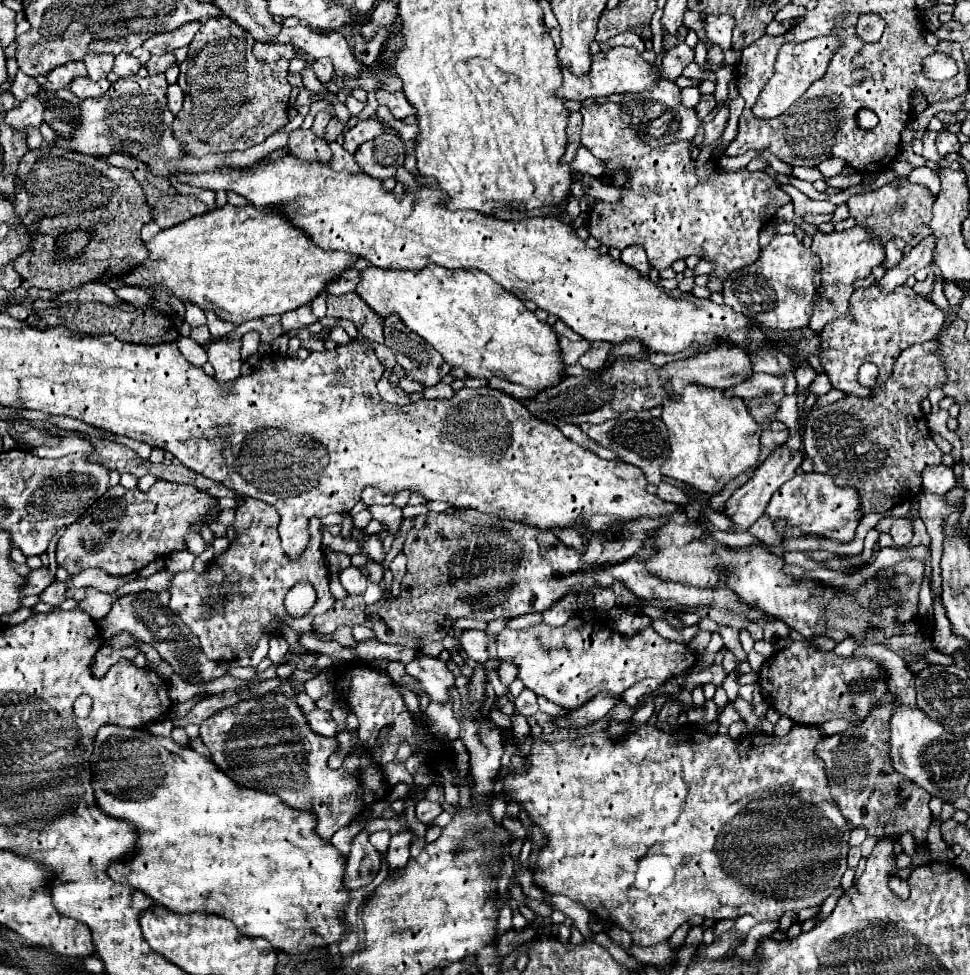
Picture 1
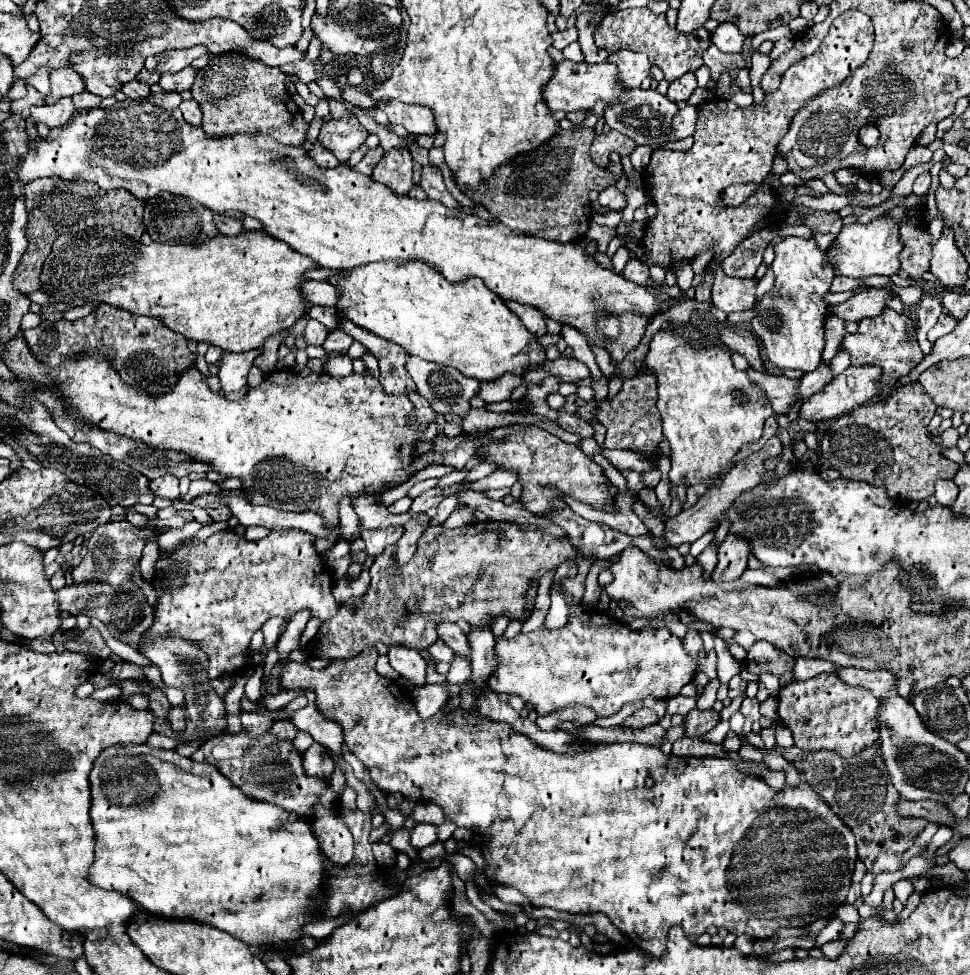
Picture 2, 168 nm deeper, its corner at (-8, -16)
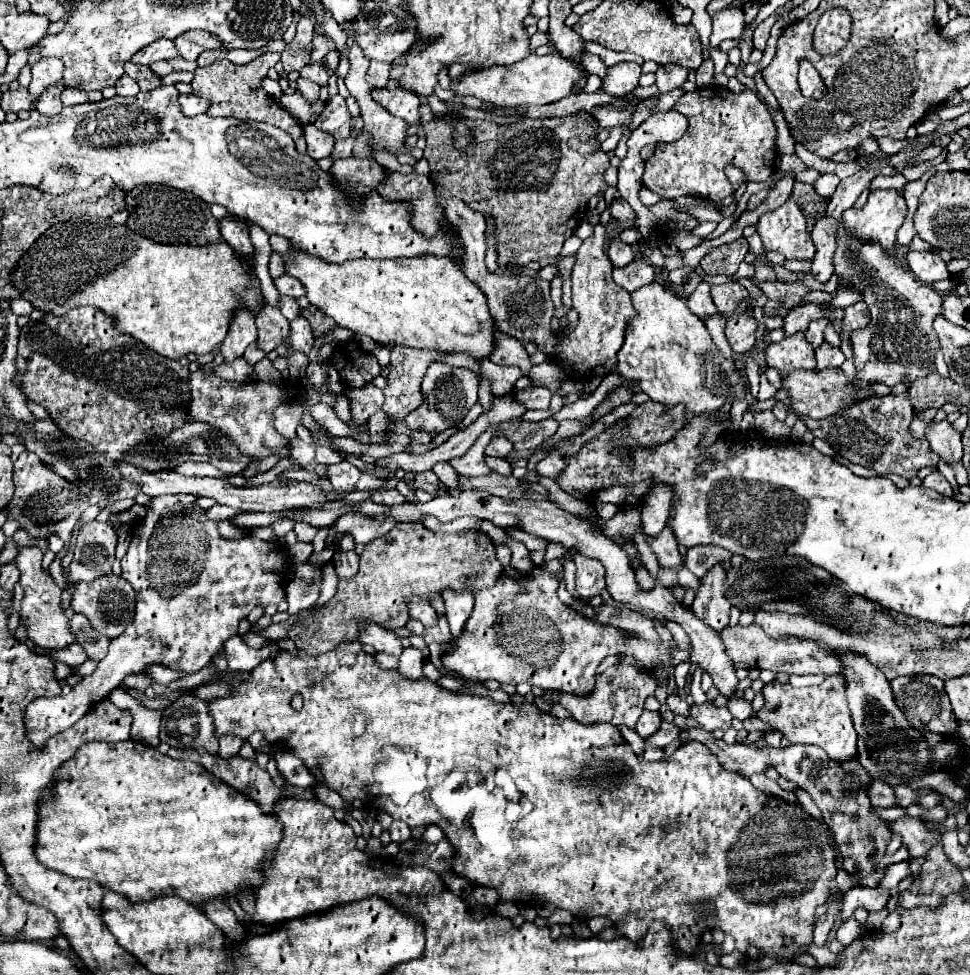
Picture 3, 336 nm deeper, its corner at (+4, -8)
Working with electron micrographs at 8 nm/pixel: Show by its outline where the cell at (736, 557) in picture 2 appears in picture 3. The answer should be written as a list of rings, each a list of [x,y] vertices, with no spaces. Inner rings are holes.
[[[715,564],[701,580],[699,592],[691,606],[691,612],[715,632],[721,632],[729,624],[731,602],[725,598],[725,584],[725,568],[723,564]]]

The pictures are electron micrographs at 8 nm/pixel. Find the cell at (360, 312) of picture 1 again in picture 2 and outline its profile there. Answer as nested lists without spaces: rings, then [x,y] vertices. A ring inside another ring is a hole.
[[[341,320],[339,328],[353,336],[355,340],[359,340],[379,360],[379,382],[383,384],[385,392],[409,394],[411,390],[415,390],[411,376],[407,376],[407,370],[403,370],[407,352],[399,344],[379,338],[369,330],[353,324],[351,320]]]

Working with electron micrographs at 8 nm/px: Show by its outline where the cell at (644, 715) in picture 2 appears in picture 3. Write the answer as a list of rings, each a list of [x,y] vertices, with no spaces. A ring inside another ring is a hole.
[[[643,712],[643,716],[637,720],[637,726],[635,726],[635,730],[637,730],[637,734],[641,736],[641,738],[649,738],[649,736],[653,736],[657,730],[659,730],[659,726],[661,726],[661,716],[659,716],[659,712]]]

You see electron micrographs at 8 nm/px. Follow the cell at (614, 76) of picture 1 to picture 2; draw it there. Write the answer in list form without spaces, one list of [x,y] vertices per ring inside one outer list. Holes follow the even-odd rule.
[[[563,60],[563,62],[557,64],[555,76],[547,84],[543,96],[547,100],[547,106],[553,112],[557,112],[557,110],[563,110],[563,112],[579,112],[579,110],[585,110],[585,112],[589,112],[595,106],[595,102],[603,100],[605,104],[611,104],[611,102],[619,100],[625,92],[627,92],[627,88],[619,82],[615,64],[603,62],[603,64],[593,64],[591,66],[591,64],[585,64],[585,62],[575,64],[575,62]]]

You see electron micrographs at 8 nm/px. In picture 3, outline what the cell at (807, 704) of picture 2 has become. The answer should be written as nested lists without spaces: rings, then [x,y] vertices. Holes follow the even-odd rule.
[[[829,676],[821,686],[813,688],[793,688],[791,684],[771,682],[763,688],[765,704],[759,710],[759,718],[779,730],[793,744],[819,744],[833,760],[845,762],[857,756],[857,732],[847,712],[845,684],[841,676]]]

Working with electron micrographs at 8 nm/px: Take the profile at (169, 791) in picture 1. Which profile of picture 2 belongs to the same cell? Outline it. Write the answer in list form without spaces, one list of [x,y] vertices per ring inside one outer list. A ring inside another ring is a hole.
[[[113,744],[105,748],[99,758],[93,764],[91,770],[91,820],[95,828],[95,862],[91,866],[91,880],[105,890],[115,890],[121,894],[127,894],[131,900],[135,900],[141,908],[147,912],[169,918],[169,920],[193,920],[201,924],[215,926],[219,930],[229,932],[231,936],[237,936],[241,942],[255,946],[255,948],[275,948],[285,956],[291,956],[297,948],[297,940],[301,938],[301,930],[305,924],[317,922],[321,918],[317,904],[329,896],[327,884],[323,880],[323,862],[325,856],[317,846],[317,838],[311,830],[311,822],[307,818],[297,816],[295,812],[287,812],[281,806],[251,800],[249,796],[243,796],[239,788],[235,788],[213,764],[205,762],[193,762],[191,758],[179,756],[175,750],[163,750],[163,748],[149,748],[147,744]]]

